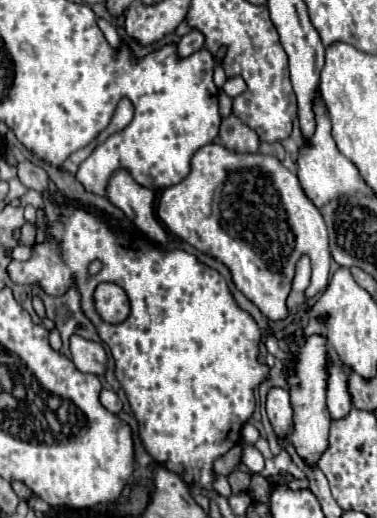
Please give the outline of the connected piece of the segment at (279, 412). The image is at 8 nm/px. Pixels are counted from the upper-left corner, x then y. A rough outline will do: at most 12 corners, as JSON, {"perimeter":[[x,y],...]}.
{"perimeter":[[282,388],[268,392],[266,412],[274,434],[288,438],[292,408]]}

